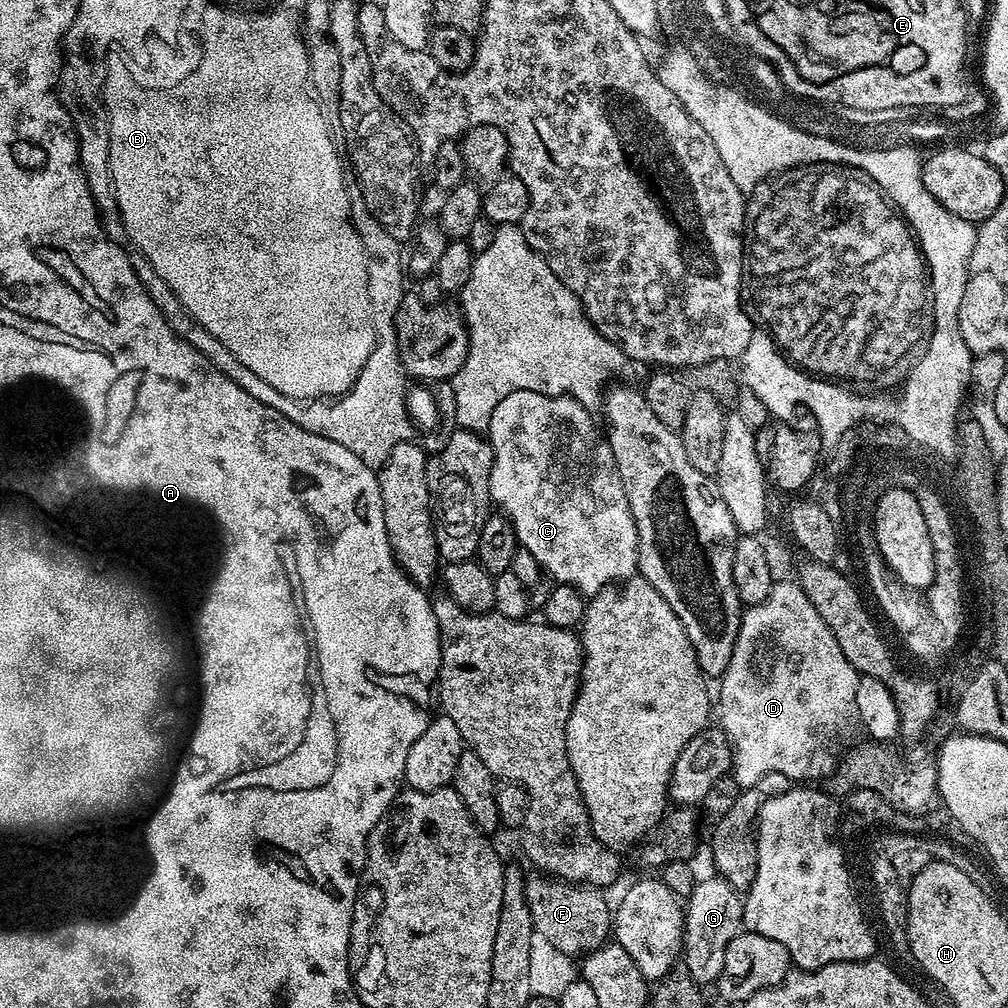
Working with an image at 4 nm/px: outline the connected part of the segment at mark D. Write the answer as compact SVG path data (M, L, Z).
M773 583L766 602L745 607L740 617L738 638L734 642L734 654L730 654L730 666L726 666L723 677L719 681L719 684L721 683L721 722L719 721L719 723L722 725L722 730L728 735L728 742L732 746L732 767L730 772L733 777L736 775L736 780L740 783L739 787L741 789L753 787L763 776L774 774L775 772L786 774L793 782L820 782L831 776L844 753L852 747L857 739L856 731L859 733L862 728L860 715L858 714L858 702L856 701L859 681L860 676L856 668L850 666L850 662L846 658L846 654L842 654L834 634L830 634L826 622L822 622L818 610L814 610L810 598L806 598L806 594L800 589L799 583Z

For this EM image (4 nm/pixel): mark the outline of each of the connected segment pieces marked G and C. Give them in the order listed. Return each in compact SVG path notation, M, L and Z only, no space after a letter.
M701 879L694 890L686 897L686 915L684 918L684 947L682 964L688 969L690 978L701 986L715 985L722 974L722 962L726 962L726 946L742 931L744 922L744 901L741 893L724 880Z
M514 390L514 394L506 394L498 406L494 406L494 414L490 418L490 426L486 439L492 446L492 473L490 474L490 500L496 504L501 513L508 517L514 526L519 547L530 550L534 558L538 558L541 569L553 576L556 584L568 584L576 589L581 597L591 598L603 588L619 585L621 582L635 577L638 572L638 530L634 522L634 514L630 514L630 506L626 498L626 490L622 486L622 478L618 474L616 459L608 437L598 425L592 421L593 413L576 403L571 396L547 396L534 390Z

